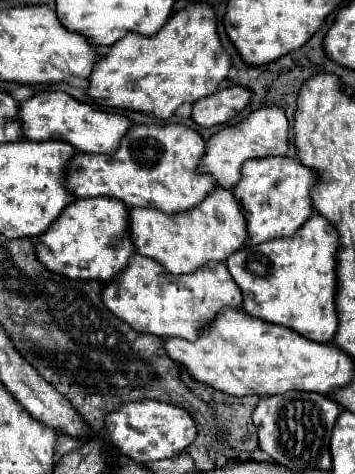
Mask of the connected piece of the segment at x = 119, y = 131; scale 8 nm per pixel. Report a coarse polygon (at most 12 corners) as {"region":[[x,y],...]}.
{"region":[[64,92],[20,104],[28,140],[114,154],[130,118]]}

